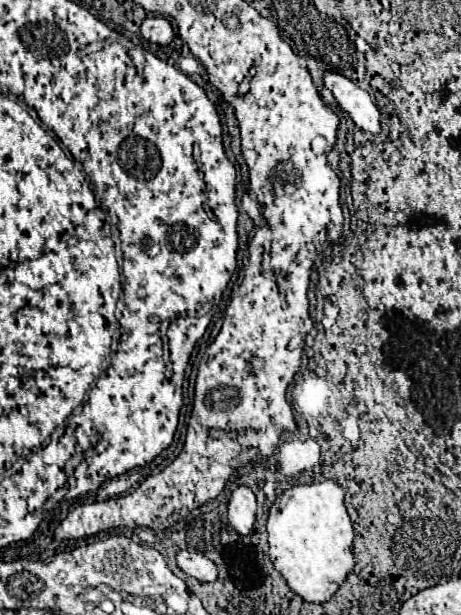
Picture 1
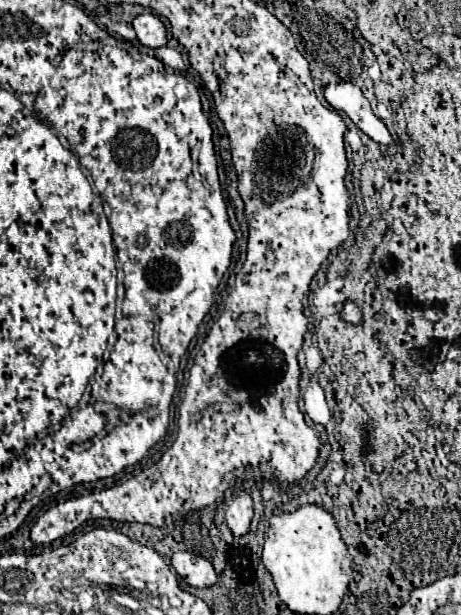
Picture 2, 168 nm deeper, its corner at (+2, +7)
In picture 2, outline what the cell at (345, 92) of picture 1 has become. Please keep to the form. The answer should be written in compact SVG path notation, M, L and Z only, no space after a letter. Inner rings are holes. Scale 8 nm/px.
M348 82L330 84L330 86L326 86L324 96L332 108L346 114L374 142L378 142L380 146L394 144L394 138L390 136L388 128L384 126L384 122L378 116L374 116L370 102L364 98L364 94L358 86L348 84Z

